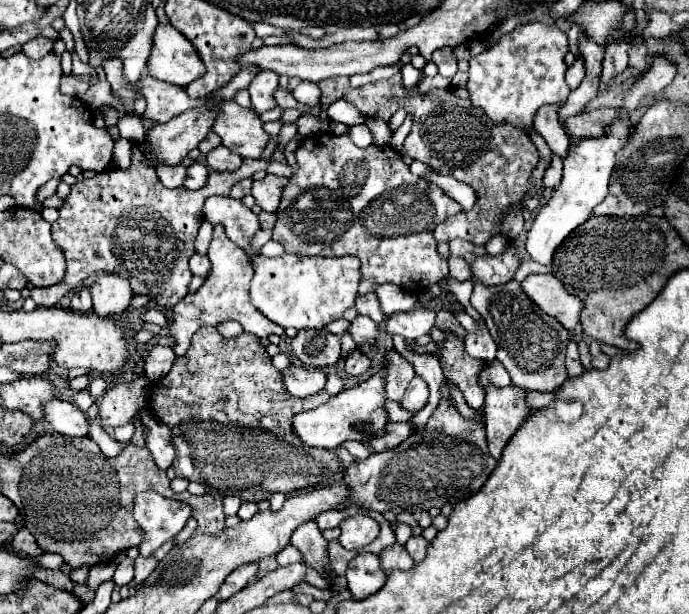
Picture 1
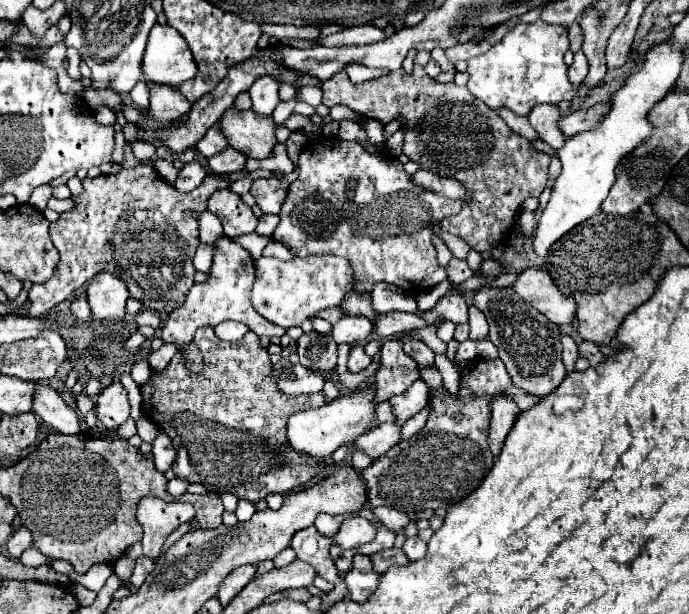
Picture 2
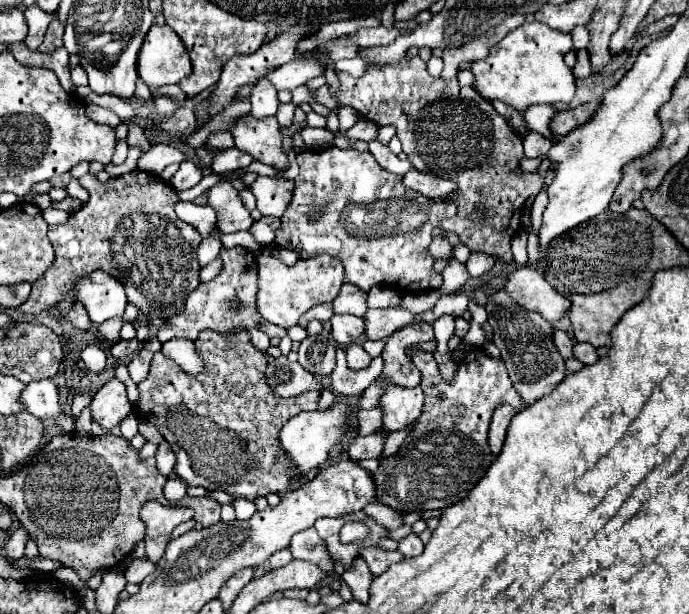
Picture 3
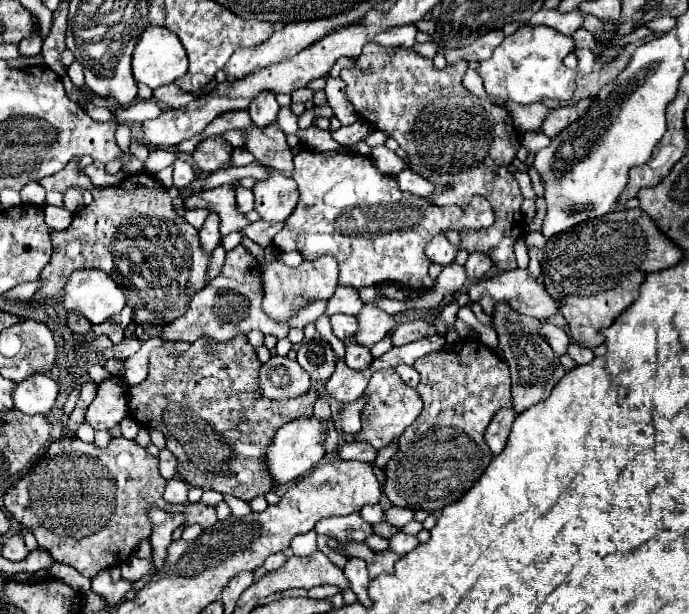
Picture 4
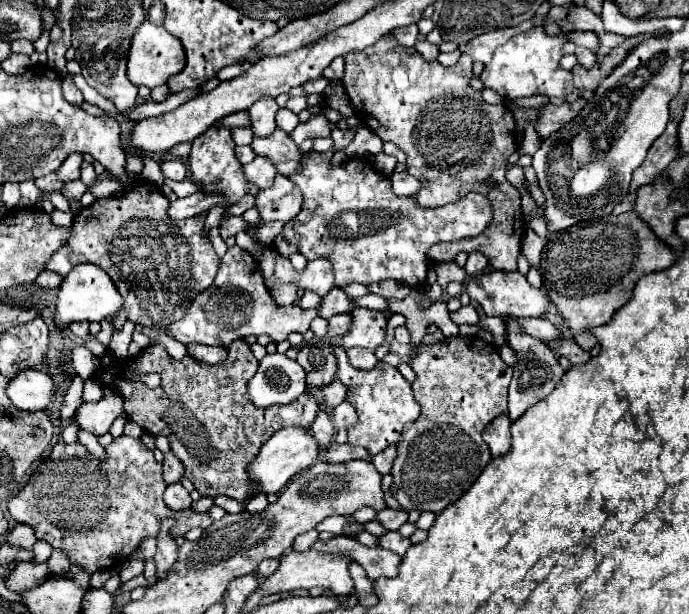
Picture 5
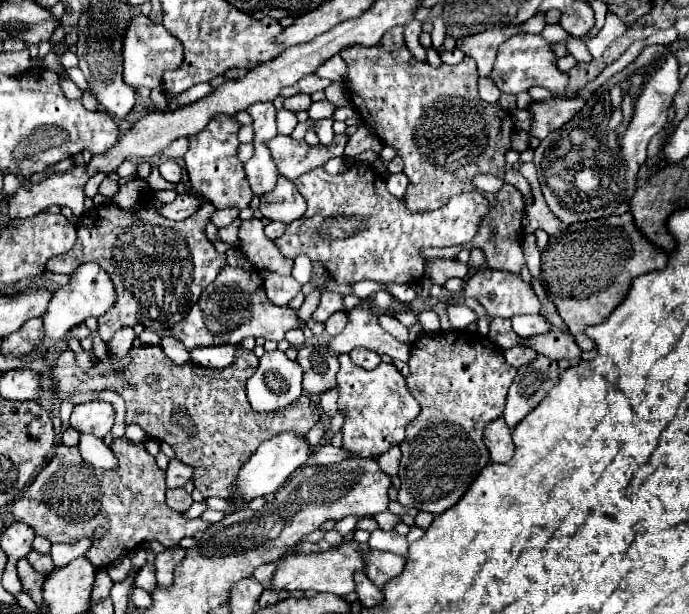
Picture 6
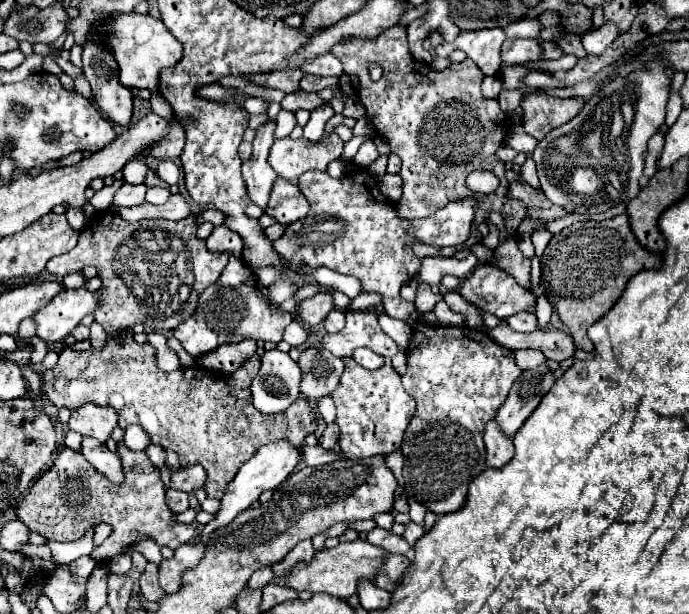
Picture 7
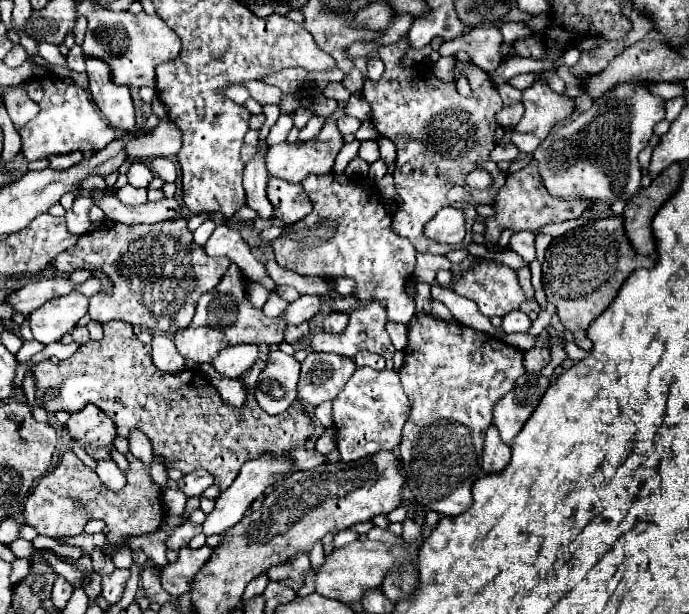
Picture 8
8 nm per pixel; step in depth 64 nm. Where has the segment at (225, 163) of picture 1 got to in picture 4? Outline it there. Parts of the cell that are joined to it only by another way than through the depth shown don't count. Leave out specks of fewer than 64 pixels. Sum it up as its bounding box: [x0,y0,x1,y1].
[232,148,254,166]

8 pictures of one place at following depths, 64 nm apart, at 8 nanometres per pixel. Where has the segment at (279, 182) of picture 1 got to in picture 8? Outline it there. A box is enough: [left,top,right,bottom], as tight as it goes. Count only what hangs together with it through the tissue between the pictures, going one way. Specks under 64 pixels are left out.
[268,178,312,224]

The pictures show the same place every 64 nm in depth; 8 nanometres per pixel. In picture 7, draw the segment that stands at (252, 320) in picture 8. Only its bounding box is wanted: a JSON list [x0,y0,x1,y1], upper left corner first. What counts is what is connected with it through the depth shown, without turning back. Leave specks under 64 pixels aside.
[174,256,292,360]

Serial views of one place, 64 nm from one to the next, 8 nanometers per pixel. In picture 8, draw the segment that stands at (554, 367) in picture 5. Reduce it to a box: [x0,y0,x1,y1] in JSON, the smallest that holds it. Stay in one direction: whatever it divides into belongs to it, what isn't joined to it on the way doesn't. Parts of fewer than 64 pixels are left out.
[494,374,550,446]

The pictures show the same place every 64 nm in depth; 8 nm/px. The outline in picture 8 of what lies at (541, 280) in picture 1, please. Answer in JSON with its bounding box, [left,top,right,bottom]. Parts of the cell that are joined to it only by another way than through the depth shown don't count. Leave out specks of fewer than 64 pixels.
[452,258,526,318]

